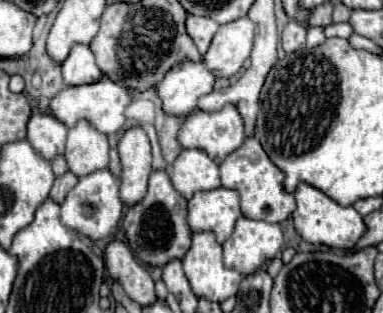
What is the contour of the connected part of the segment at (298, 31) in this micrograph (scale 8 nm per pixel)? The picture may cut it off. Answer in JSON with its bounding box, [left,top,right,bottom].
[282,19,306,53]

